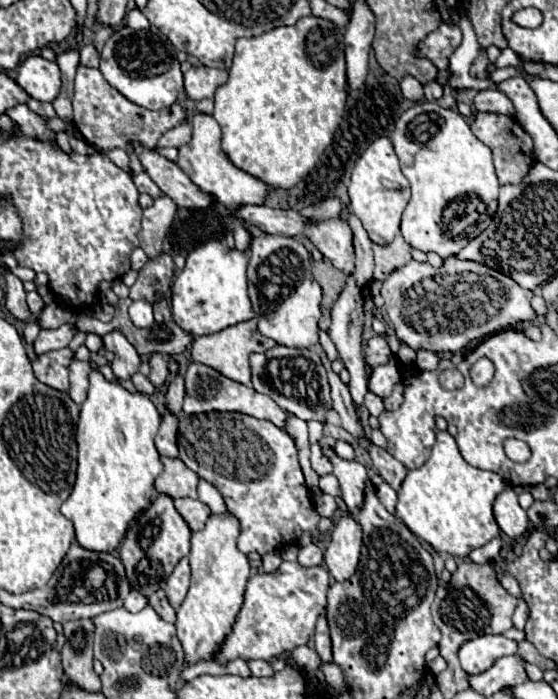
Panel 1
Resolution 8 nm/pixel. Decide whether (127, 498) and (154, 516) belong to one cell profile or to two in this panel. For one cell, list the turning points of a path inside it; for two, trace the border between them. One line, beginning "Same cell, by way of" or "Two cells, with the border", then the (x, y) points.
Two cells, with the border (117, 553), (121, 541), (125, 538), (127, 529), (134, 522), (134, 518), (151, 506), (152, 500), (154, 500), (157, 494)

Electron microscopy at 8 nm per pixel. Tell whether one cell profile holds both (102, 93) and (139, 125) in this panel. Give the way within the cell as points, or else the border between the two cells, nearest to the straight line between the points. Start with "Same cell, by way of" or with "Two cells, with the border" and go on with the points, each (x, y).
Same cell, by way of (118, 115)

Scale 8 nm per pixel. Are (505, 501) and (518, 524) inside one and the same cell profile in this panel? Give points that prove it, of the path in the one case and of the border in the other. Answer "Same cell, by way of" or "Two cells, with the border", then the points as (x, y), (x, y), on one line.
Same cell, by way of (517, 511)

